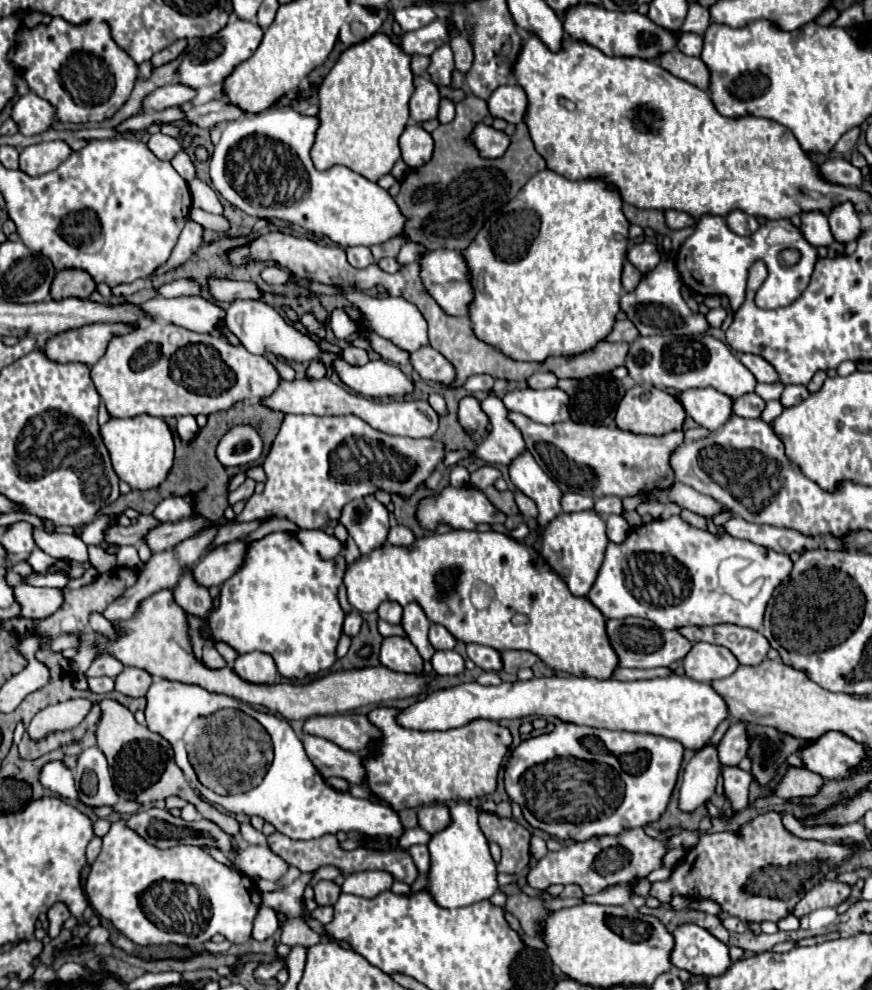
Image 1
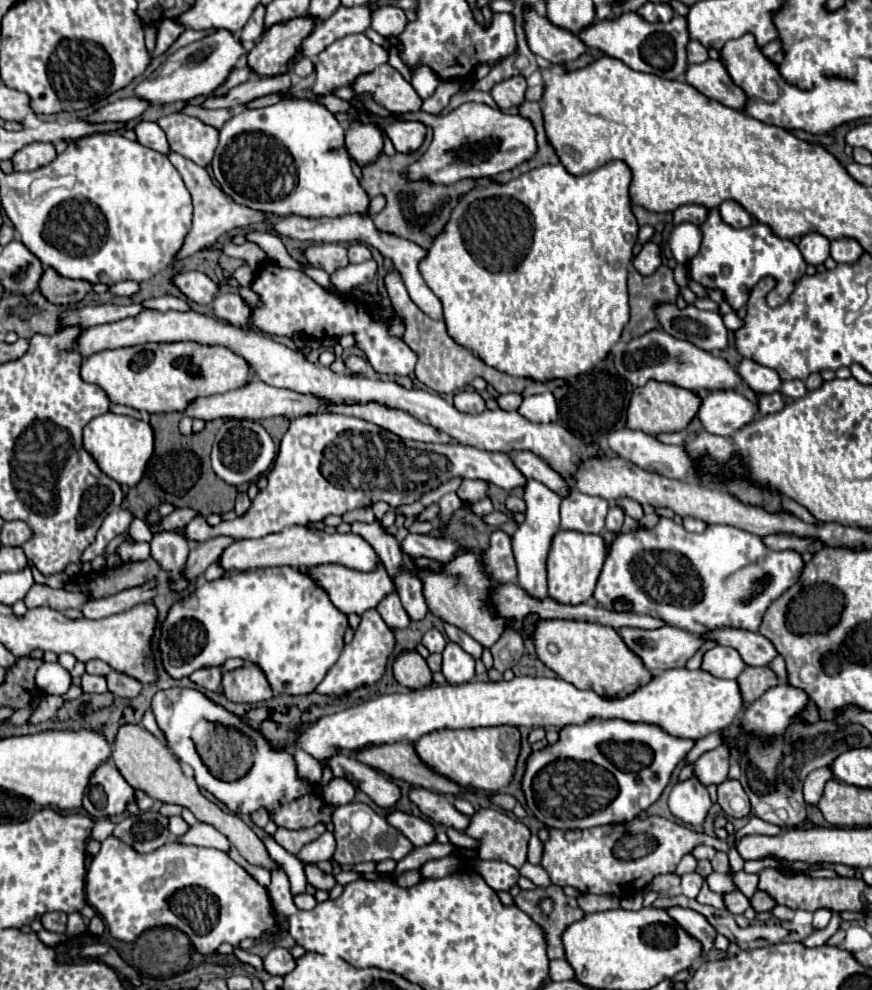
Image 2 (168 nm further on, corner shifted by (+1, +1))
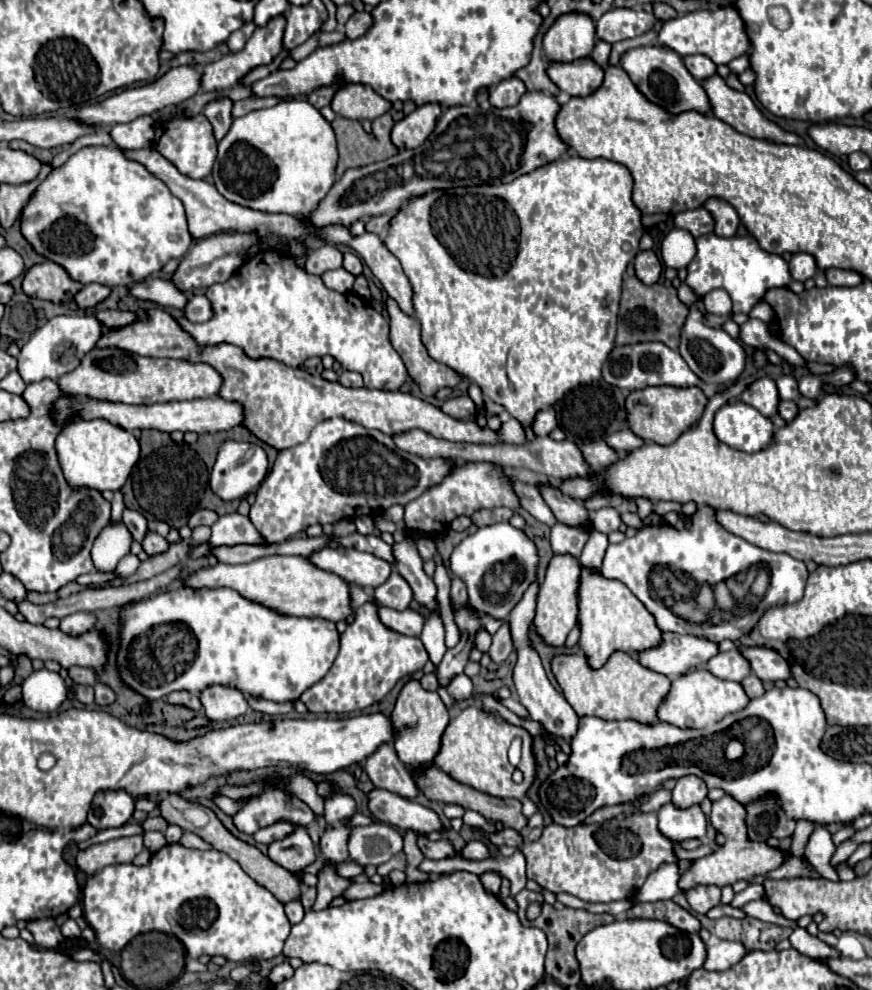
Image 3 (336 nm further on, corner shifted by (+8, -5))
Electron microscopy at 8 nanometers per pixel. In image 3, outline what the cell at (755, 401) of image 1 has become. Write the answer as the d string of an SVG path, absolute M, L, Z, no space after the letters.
M780 401L780 403L778 403L778 415L780 415L784 421L790 421L796 413L798 413L798 405L796 405L794 401Z

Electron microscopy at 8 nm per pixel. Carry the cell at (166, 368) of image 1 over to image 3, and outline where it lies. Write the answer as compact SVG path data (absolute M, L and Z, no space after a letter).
M92 349L74 371L58 379L60 389L68 395L80 399L108 399L112 403L128 403L128 405L152 405L152 403L166 403L166 401L216 397L220 393L222 383L224 377L208 363L188 363L184 359L154 359L154 357L130 355L118 349Z

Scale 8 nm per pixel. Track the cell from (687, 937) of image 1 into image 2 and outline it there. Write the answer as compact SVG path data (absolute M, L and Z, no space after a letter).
M669 907L667 913L683 927L687 929L687 933L691 933L695 939L701 941L703 951L709 951L713 947L713 939L717 935L717 931L713 929L713 925L697 911L693 909L685 909L685 907Z

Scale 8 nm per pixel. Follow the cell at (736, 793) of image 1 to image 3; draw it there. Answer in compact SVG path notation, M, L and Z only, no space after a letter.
M724 795L722 799L712 803L710 821L716 827L718 833L724 837L732 837L738 841L748 839L746 835L746 809L742 803L736 803L730 795Z

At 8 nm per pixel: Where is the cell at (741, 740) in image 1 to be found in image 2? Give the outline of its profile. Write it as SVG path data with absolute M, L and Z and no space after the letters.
M719 745L717 749L711 749L711 751L703 753L693 765L693 775L705 787L723 783L727 779L727 771L729 771L727 745Z

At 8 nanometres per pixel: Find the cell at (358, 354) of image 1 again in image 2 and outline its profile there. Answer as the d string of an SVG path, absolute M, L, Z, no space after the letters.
M351 355L345 359L345 365L349 367L351 373L357 373L357 375L371 375L371 369L367 365L367 361L363 357L357 357L357 355Z

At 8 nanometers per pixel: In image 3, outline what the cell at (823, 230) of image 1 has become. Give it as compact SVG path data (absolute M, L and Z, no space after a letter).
M796 253L792 255L790 259L790 275L792 279L798 279L798 281L806 281L810 277L814 277L814 273L818 271L816 267L816 259L812 259L812 255L808 253Z

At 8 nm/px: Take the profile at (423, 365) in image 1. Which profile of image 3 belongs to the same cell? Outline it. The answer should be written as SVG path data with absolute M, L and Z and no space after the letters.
M302 241L288 243L288 253L278 251L258 251L252 255L226 283L216 283L208 287L206 297L214 307L214 317L206 323L190 323L180 321L182 329L186 329L198 345L206 343L234 343L246 351L248 357L270 357L286 363L288 367L298 367L308 357L324 357L330 353L344 369L358 371L364 377L364 387L368 389L388 389L396 391L406 381L408 371L404 361L394 351L388 339L388 321L372 307L366 299L360 299L354 293L336 293L324 287L322 279L316 275L308 275L306 271L294 265L292 253L306 251Z

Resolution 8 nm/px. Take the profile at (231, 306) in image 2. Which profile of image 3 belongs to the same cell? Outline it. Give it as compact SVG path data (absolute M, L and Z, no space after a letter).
M206 295L190 297L190 301L186 305L186 317L192 323L204 323L204 321L212 319L212 305L208 303L208 297Z

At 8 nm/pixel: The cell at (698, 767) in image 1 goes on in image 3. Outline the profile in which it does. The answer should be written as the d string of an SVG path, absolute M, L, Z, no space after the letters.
M666 803L658 811L658 827L660 831L672 839L672 841L684 841L684 839L702 839L706 835L706 817L700 809L700 805L692 805L686 809L676 807L674 803Z

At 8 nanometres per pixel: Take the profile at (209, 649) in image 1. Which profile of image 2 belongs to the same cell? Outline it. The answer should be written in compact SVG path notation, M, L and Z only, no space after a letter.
M199 669L191 673L189 681L193 681L199 689L207 691L219 691L219 681L221 681L221 669Z

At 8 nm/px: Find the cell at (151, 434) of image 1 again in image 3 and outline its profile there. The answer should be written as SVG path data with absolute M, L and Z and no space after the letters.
M80 419L62 429L56 439L56 451L64 477L70 485L98 491L118 491L126 483L132 467L140 457L140 443L130 431L124 431L106 419Z

